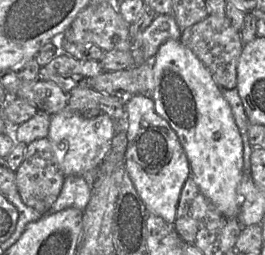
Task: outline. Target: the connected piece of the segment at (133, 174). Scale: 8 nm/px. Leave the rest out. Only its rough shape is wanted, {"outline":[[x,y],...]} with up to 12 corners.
{"outline":[[149,94],[125,102],[125,168],[174,224],[191,168]]}

